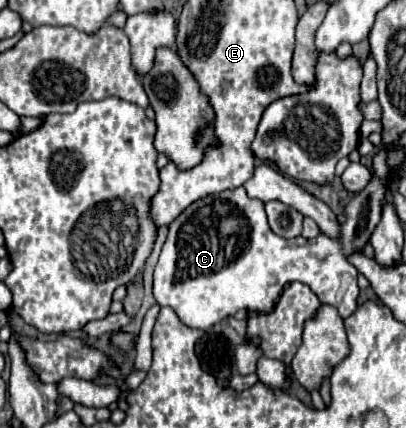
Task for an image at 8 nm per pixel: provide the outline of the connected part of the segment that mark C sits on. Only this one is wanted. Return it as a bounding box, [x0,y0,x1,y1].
[153,150,389,330]

